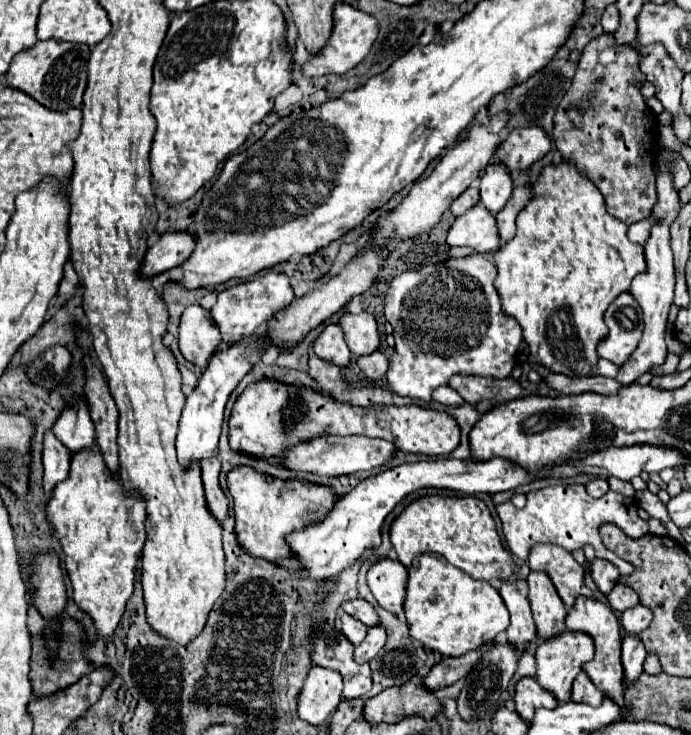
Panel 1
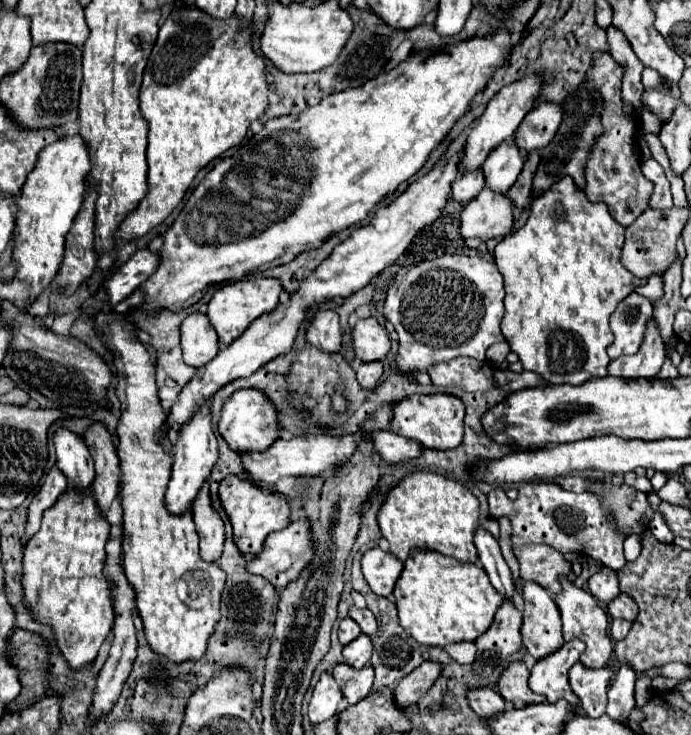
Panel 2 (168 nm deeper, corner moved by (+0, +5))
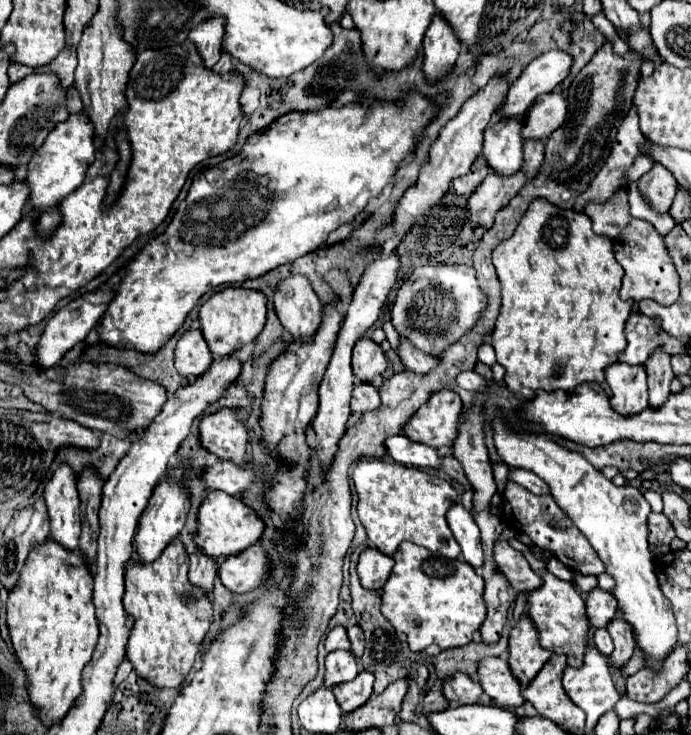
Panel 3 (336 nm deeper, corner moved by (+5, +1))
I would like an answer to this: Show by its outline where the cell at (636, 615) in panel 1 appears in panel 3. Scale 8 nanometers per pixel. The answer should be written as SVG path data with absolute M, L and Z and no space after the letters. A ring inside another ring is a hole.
M600 628L600 630L596 630L596 632L594 632L594 646L596 646L604 656L610 656L610 652L612 652L614 644L612 644L612 640L610 640L608 630Z

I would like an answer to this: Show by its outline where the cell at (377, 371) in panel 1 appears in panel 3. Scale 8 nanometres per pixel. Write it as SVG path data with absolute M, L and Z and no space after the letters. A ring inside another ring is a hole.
M358 384L352 392L352 402L350 402L350 408L352 412L356 414L364 414L368 410L374 410L378 408L380 404L380 396L378 396L378 390L372 386L372 384Z

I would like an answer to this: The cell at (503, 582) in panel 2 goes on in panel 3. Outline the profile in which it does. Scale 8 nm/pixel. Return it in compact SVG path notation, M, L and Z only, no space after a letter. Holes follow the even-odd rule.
M454 504L446 512L446 522L448 522L456 542L462 548L464 560L474 568L480 568L484 564L484 556L482 556L480 532L478 532L478 526L474 524L472 514L462 504Z

